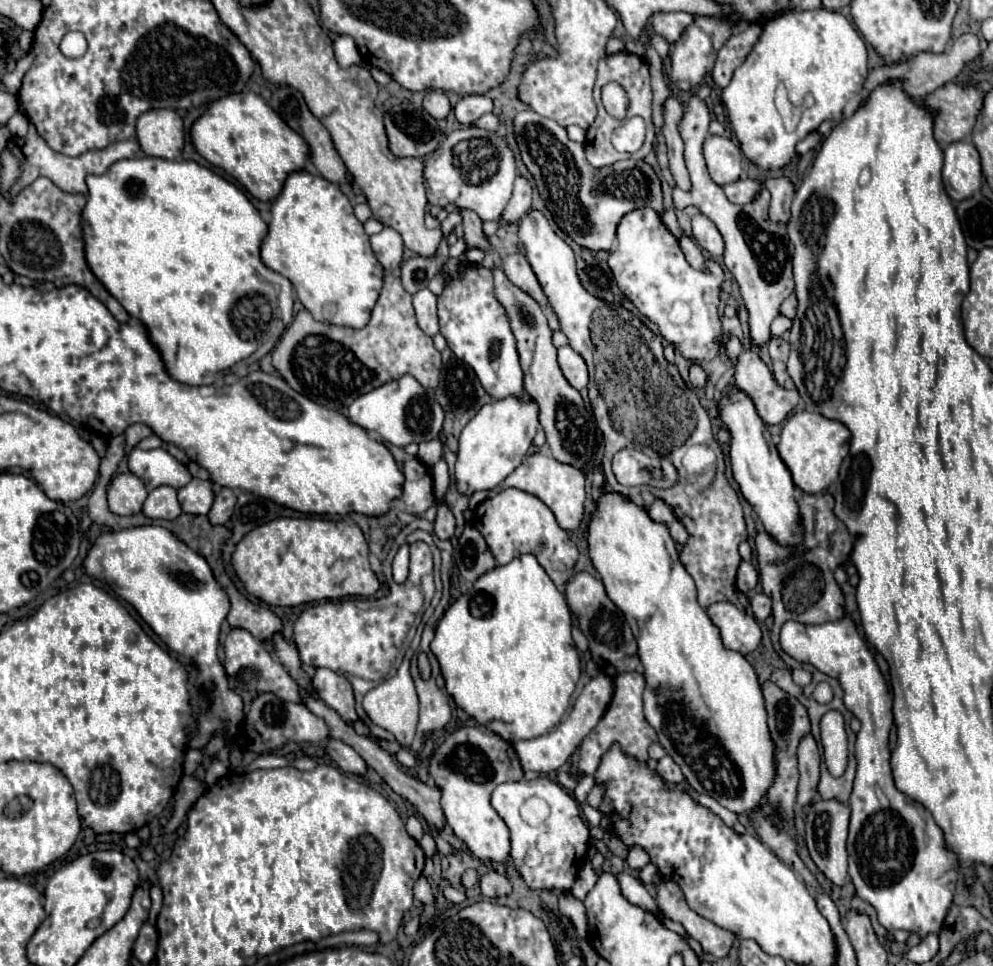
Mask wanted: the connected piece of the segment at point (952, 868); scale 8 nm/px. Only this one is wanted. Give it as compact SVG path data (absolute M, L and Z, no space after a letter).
M845 614L841 620L819 626L787 622L781 628L781 648L795 660L809 662L827 676L837 678L845 694L845 708L861 722L855 742L857 774L849 798L851 824L847 840L849 876L857 896L875 908L879 924L889 932L907 930L921 938L929 932L939 934L953 904L957 858L953 852L945 850L943 834L930 812L911 802L893 784L889 766L889 730L893 724L891 696L873 654L857 632L855 620Z

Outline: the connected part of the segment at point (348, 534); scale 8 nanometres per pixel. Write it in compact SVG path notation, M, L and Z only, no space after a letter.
M277 518L271 520L267 524L257 526L255 530L251 530L249 534L243 536L243 540L237 544L233 556L231 556L231 564L239 576L239 580L243 582L245 590L249 594L253 594L255 598L263 600L269 606L299 606L299 604L307 604L307 602L317 602L317 600L329 600L329 598L343 598L343 596L371 596L379 590L379 580L373 574L373 570L369 568L369 548L367 548L367 540L361 532L361 528L357 524L349 524L345 520L323 520L323 518Z

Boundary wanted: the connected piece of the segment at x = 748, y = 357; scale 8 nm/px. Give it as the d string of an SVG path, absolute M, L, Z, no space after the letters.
M729 336L725 342L723 342L723 348L725 348L725 354L727 358L735 358L735 388L745 392L753 404L755 404L755 410L759 414L759 418L765 422L765 424L781 424L787 414L797 406L799 402L799 392L797 390L785 390L777 384L777 380L773 378L773 374L769 372L769 368L763 364L761 356L753 350L745 350L741 346L741 340L737 336Z

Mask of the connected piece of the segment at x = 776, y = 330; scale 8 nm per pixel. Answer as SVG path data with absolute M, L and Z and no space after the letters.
M779 315L772 322L770 326L771 335L773 337L780 337L785 331L789 330L792 327L792 320Z

